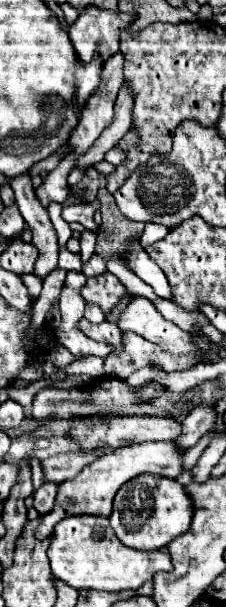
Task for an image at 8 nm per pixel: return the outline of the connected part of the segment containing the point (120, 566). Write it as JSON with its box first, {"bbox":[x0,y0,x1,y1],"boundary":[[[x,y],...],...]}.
{"bbox":[48,516,172,590],"boundary":[[[68,516],[56,524],[48,546],[48,560],[54,578],[76,590],[136,590],[152,580],[156,572],[172,570],[166,548],[156,552],[134,552],[120,544],[108,518],[102,516]]]}

